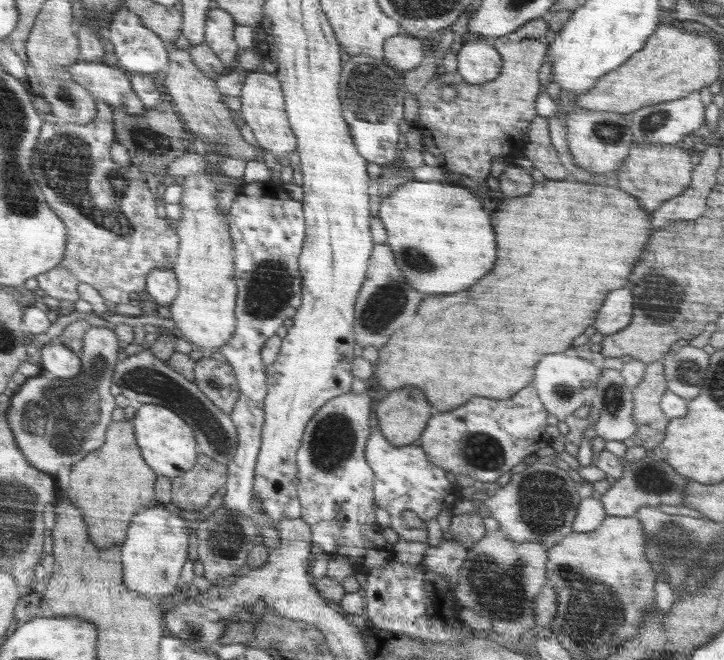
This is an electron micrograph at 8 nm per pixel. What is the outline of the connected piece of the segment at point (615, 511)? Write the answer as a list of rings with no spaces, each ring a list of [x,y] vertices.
[[[651,455],[642,457],[634,463],[623,463],[622,478],[608,489],[600,498],[607,516],[632,517],[643,506],[658,507],[660,504],[670,506],[685,506],[685,486],[690,478],[680,476],[666,461],[652,458]]]

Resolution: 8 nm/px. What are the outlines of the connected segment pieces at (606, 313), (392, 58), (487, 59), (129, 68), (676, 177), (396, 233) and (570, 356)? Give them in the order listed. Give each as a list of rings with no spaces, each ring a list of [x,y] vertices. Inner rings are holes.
[[[620,288],[608,296],[598,318],[593,323],[597,332],[604,336],[612,335],[626,328],[633,317],[633,298],[630,288]]]
[[[401,33],[387,39],[383,46],[384,62],[398,71],[410,71],[419,66],[422,60],[422,44],[418,37]]]
[[[466,39],[456,55],[457,73],[468,84],[486,84],[502,71],[503,59],[494,43],[488,39]]]
[[[125,6],[113,16],[110,26],[108,40],[114,46],[114,54],[118,58],[118,66],[128,74],[132,72],[140,74],[150,74],[150,72],[164,72],[170,62],[170,50],[166,47],[166,42],[152,29],[143,24],[141,16],[132,12]]]
[[[638,144],[631,147],[618,172],[617,186],[637,198],[645,211],[654,212],[667,200],[674,199],[691,183],[692,160],[685,150],[674,144]]]
[[[407,181],[406,184],[402,184],[400,188],[394,188],[394,194],[390,193],[384,197],[380,202],[379,219],[382,221],[382,226],[386,232],[388,232],[388,246],[392,248],[392,254],[394,254],[394,262],[398,264],[398,268],[402,270],[408,286],[416,288],[418,292],[422,294],[452,294],[452,292],[460,292],[460,290],[466,290],[470,288],[472,284],[476,284],[482,276],[486,276],[492,268],[494,268],[494,260],[496,260],[496,238],[494,238],[494,230],[492,230],[492,224],[490,224],[490,216],[484,212],[482,208],[482,202],[478,196],[474,196],[470,190],[466,188],[460,188],[460,186],[450,186],[450,184],[444,184],[444,182],[418,182]]]
[[[554,353],[552,356],[544,356],[544,360],[540,360],[540,368],[536,368],[536,378],[531,386],[542,398],[544,408],[562,422],[589,401],[590,392],[587,392],[582,384],[585,381],[600,380],[602,378],[600,377],[601,370],[602,368],[592,364],[592,361],[582,359],[574,353]]]

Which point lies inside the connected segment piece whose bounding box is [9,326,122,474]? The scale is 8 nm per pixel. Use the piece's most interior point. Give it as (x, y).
(58, 423)

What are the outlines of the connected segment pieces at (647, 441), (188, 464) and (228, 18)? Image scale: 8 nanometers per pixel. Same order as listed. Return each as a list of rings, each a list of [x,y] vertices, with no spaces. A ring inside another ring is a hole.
[[[661,361],[647,364],[642,382],[631,391],[632,417],[638,426],[635,434],[642,439],[624,440],[627,448],[635,445],[649,450],[662,442],[670,426],[670,419],[664,414],[659,403],[666,392],[666,384],[666,369]]]
[[[138,404],[137,412],[131,421],[143,459],[159,475],[173,479],[186,474],[195,466],[198,459],[198,441],[195,439],[195,431],[172,409],[164,405]]]
[[[213,5],[206,13],[205,43],[214,51],[214,54],[226,64],[226,70],[232,68],[234,56],[238,54],[238,42],[234,42],[234,22],[231,13]]]

